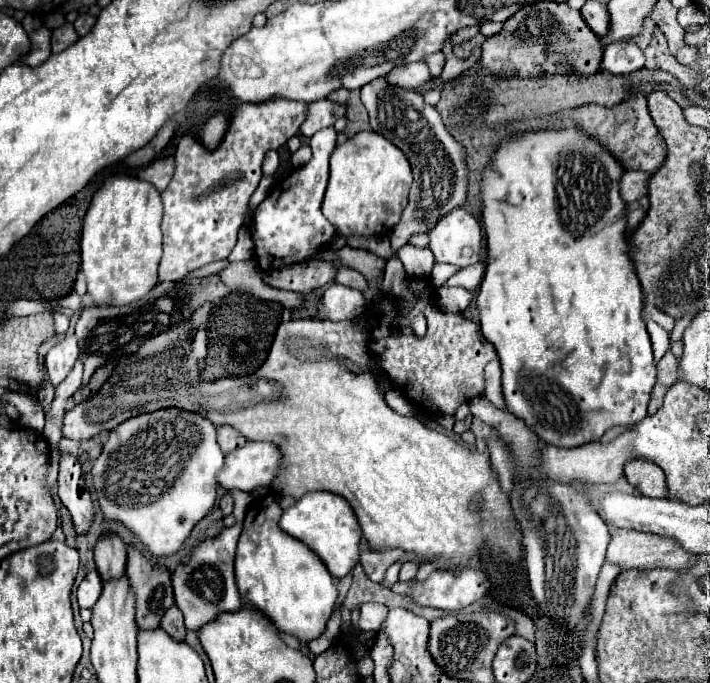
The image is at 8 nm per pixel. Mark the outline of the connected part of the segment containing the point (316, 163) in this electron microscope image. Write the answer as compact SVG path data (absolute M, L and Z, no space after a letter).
M332 126L316 132L310 138L312 160L292 172L292 184L288 184L288 180L276 184L276 188L256 208L250 224L250 236L254 242L256 264L260 266L262 272L272 272L276 268L304 262L312 258L312 254L322 246L332 244L336 228L326 220L326 216L320 210L320 204L328 184L328 160L334 146L336 130Z

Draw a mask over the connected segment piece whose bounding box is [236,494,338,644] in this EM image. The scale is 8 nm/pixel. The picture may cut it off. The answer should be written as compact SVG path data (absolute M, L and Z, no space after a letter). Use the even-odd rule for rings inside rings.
M278 494L256 498L250 504L242 536L238 540L236 582L246 604L260 608L272 618L280 632L294 634L306 644L324 632L338 598L338 590L334 586L334 578L316 552L312 552L304 542L294 540L278 526L280 516L282 508Z

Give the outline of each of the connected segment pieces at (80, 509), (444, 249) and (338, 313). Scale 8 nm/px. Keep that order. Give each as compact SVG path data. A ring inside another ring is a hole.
M60 452L58 496L72 516L76 534L86 534L94 522L94 506L78 458L66 452Z
M464 208L444 216L430 232L430 250L438 264L452 264L458 268L472 266L480 260L480 248L482 228Z
M330 284L330 288L322 296L318 318L332 320L332 322L352 320L364 312L364 306L366 300L360 290L342 284Z

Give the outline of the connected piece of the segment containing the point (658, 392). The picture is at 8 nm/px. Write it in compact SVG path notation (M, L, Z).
M666 352L664 358L656 364L658 368L658 378L656 378L656 384L652 388L652 394L650 394L650 404L648 404L648 414L654 414L660 404L662 404L662 398L664 398L664 392L674 384L678 382L678 360L674 358L672 352Z

